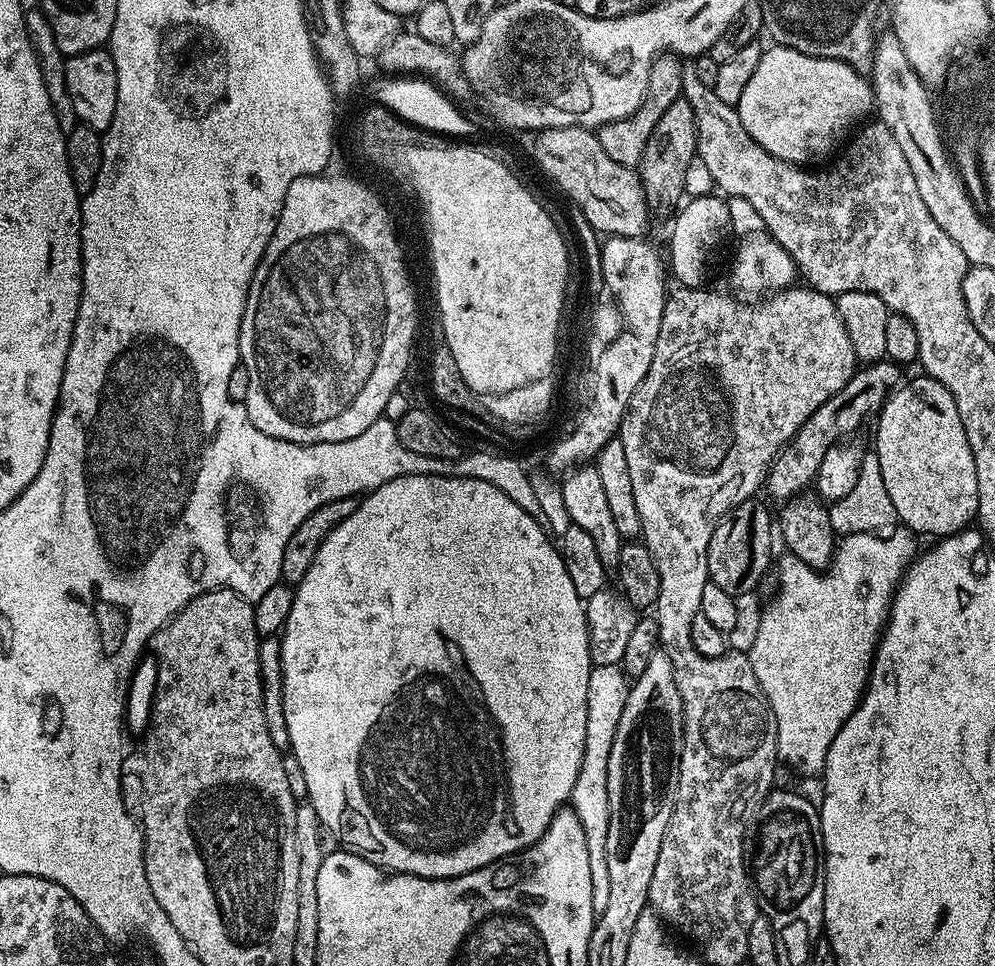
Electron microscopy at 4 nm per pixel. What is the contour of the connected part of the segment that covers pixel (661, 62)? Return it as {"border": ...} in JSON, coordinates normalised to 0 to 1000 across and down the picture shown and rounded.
{"border":[[[678,56],[660,58],[655,65],[645,110],[641,110],[641,114],[637,114],[637,118],[627,124],[606,128],[603,133],[598,134],[601,147],[605,147],[605,155],[609,155],[609,160],[617,164],[617,168],[630,174],[639,174],[642,171],[661,126],[665,126],[665,118],[669,118],[669,114],[673,114],[673,109],[678,104],[684,102],[687,94],[687,71],[688,67],[685,65],[684,59]]]}

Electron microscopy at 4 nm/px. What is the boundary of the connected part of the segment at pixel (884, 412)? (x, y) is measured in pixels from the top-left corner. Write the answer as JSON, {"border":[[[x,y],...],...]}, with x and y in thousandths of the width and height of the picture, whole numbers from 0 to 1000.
{"border":[[[925,387],[914,398],[906,396],[888,415],[882,434],[878,471],[886,487],[886,499],[890,499],[894,510],[894,520],[898,520],[902,539],[918,552],[934,551],[941,555],[937,557],[955,555],[974,546],[982,537],[983,491],[979,491],[979,470],[975,458],[971,458],[971,445],[967,445],[967,433],[963,433],[963,420],[959,420],[955,404],[938,389]]]}

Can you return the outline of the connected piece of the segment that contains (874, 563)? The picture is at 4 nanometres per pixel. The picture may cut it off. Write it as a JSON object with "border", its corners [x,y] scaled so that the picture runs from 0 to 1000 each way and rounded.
{"border":[[[903,549],[896,555],[854,553],[841,562],[836,582],[828,591],[810,586],[795,573],[788,573],[784,580],[780,618],[764,638],[750,687],[778,735],[780,782],[804,803],[823,804],[827,800],[834,768],[838,768],[842,756],[846,756],[868,720],[896,621],[923,571],[920,558],[913,549]]]}

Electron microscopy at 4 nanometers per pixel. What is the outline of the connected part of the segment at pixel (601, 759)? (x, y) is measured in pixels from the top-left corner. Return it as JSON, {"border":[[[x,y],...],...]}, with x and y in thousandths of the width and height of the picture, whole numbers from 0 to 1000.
{"border":[[[622,687],[617,689],[598,689],[593,698],[593,710],[589,714],[589,772],[585,781],[585,793],[581,797],[581,805],[577,810],[577,818],[573,825],[573,835],[585,853],[585,863],[589,863],[589,881],[593,883],[593,917],[595,918],[595,942],[602,946],[609,942],[609,933],[613,930],[613,904],[609,902],[609,863],[613,859],[613,822],[609,822],[609,801],[611,800],[611,790],[613,789],[613,772],[617,772],[617,760],[621,760],[621,747],[625,747],[625,735],[629,735],[629,723],[633,711],[632,701],[628,700],[626,692]]]}

